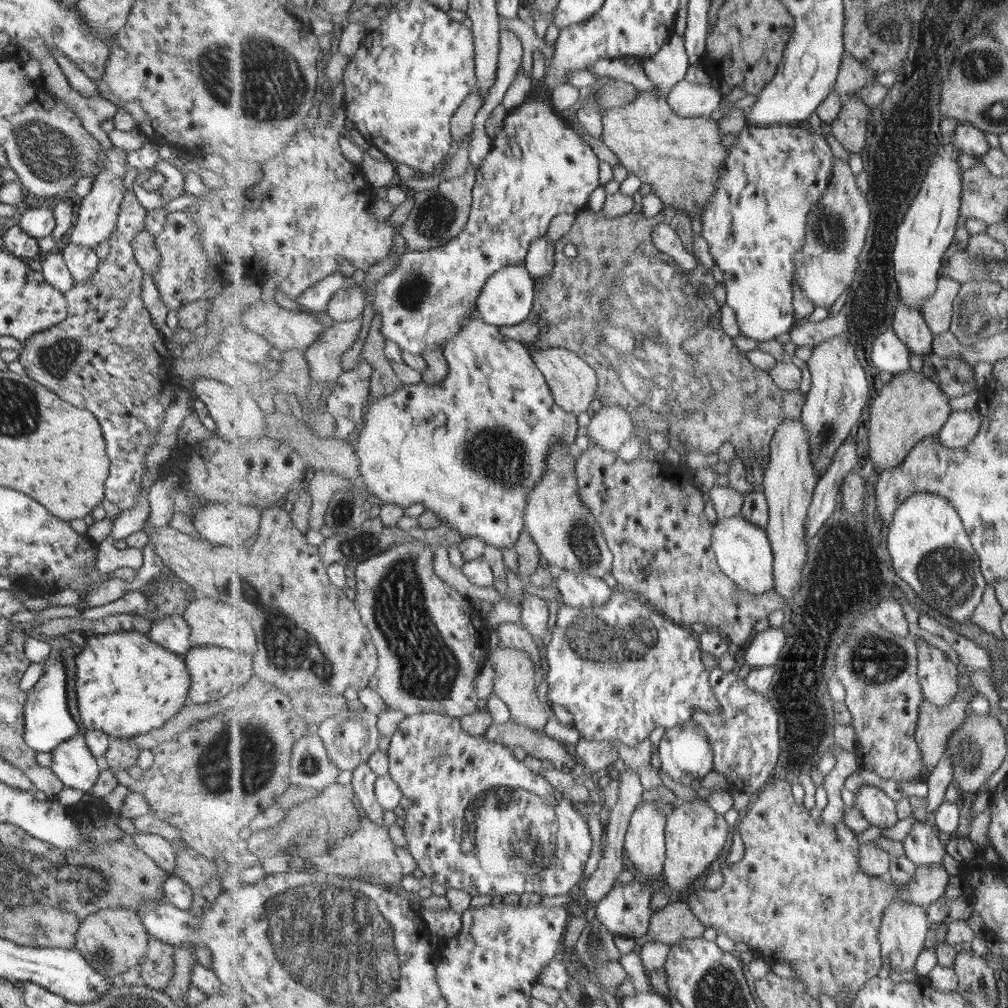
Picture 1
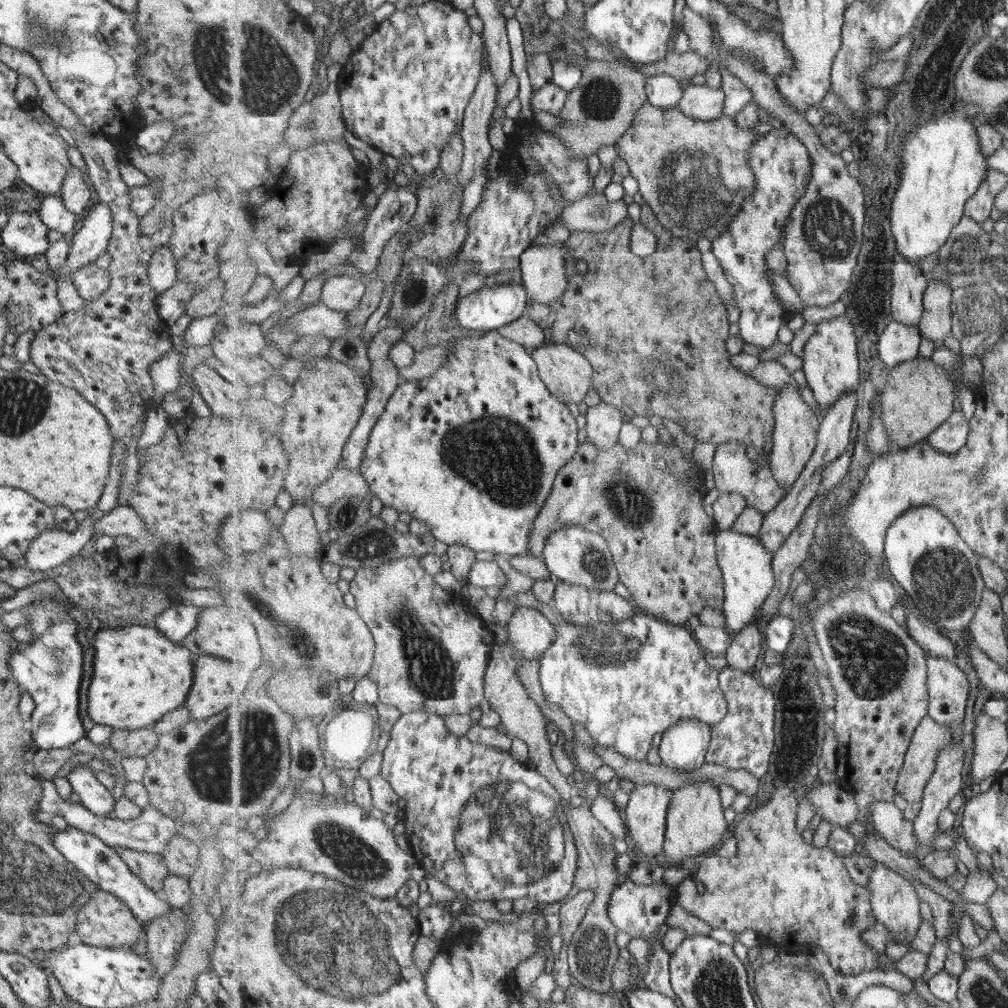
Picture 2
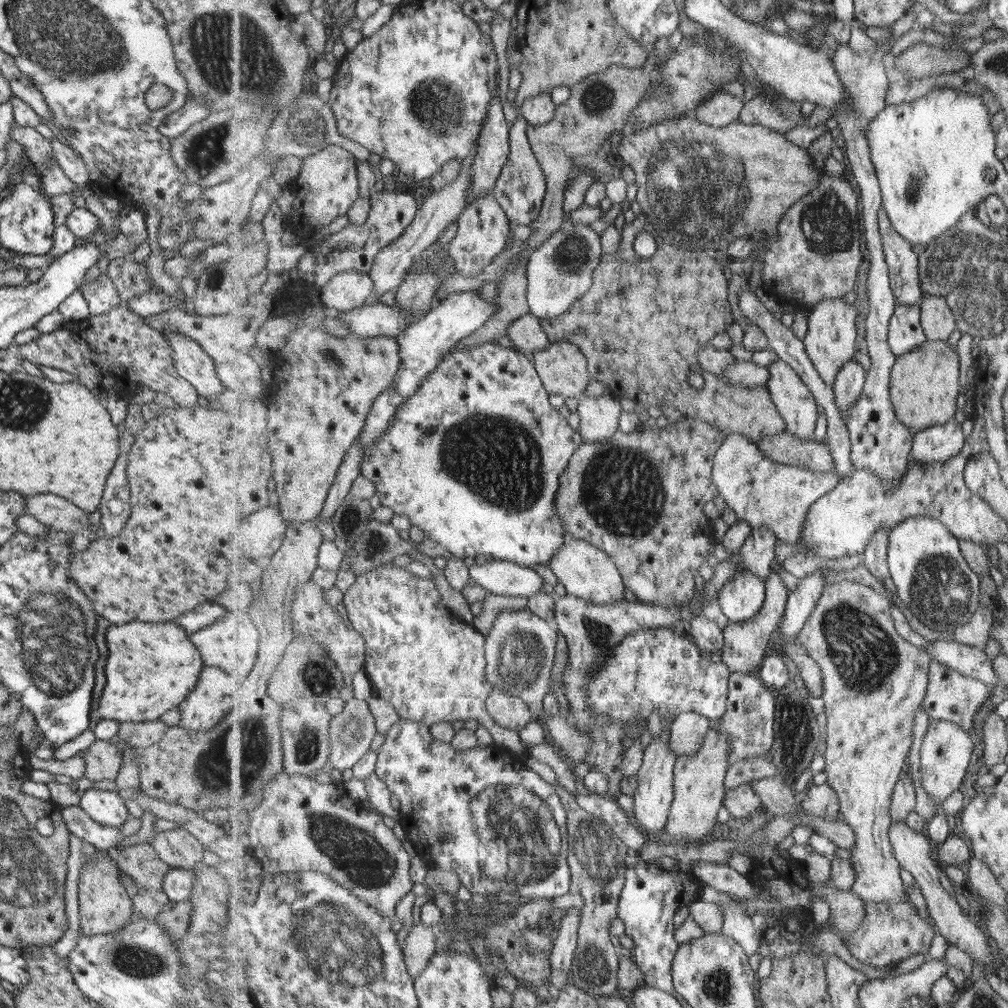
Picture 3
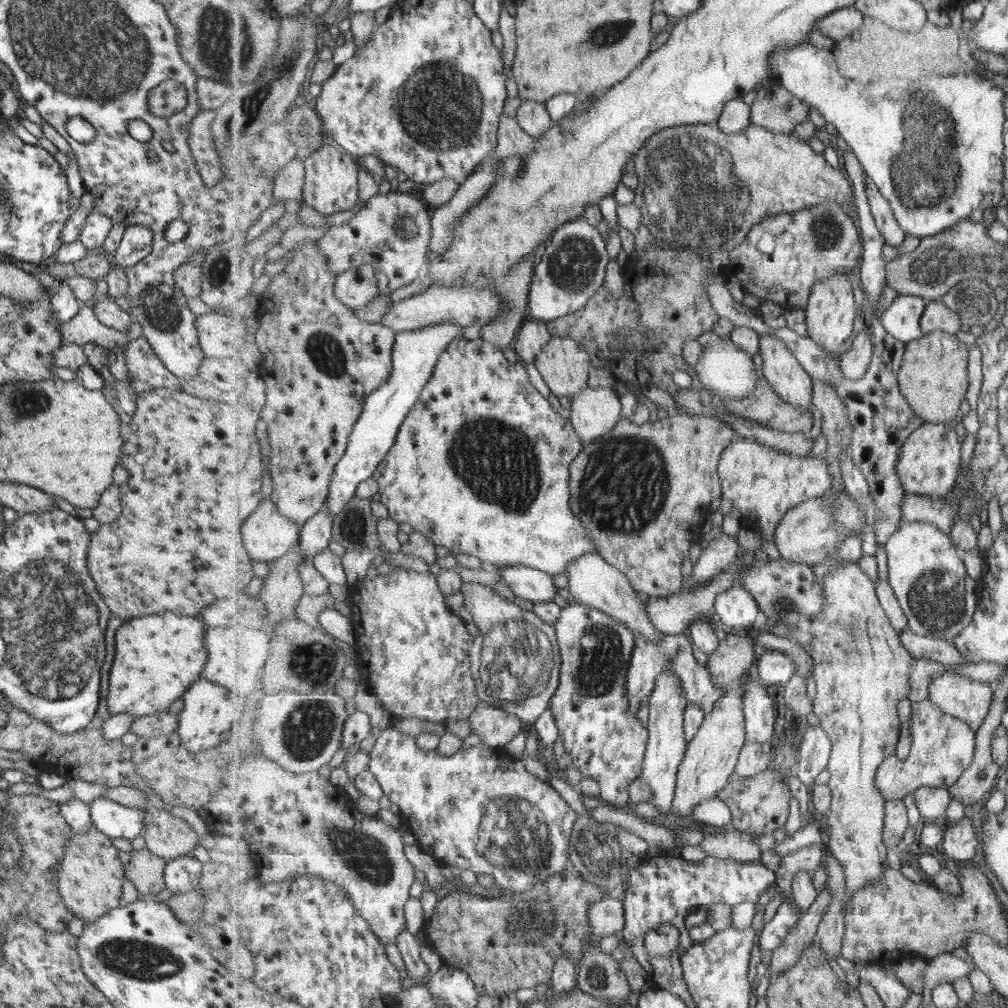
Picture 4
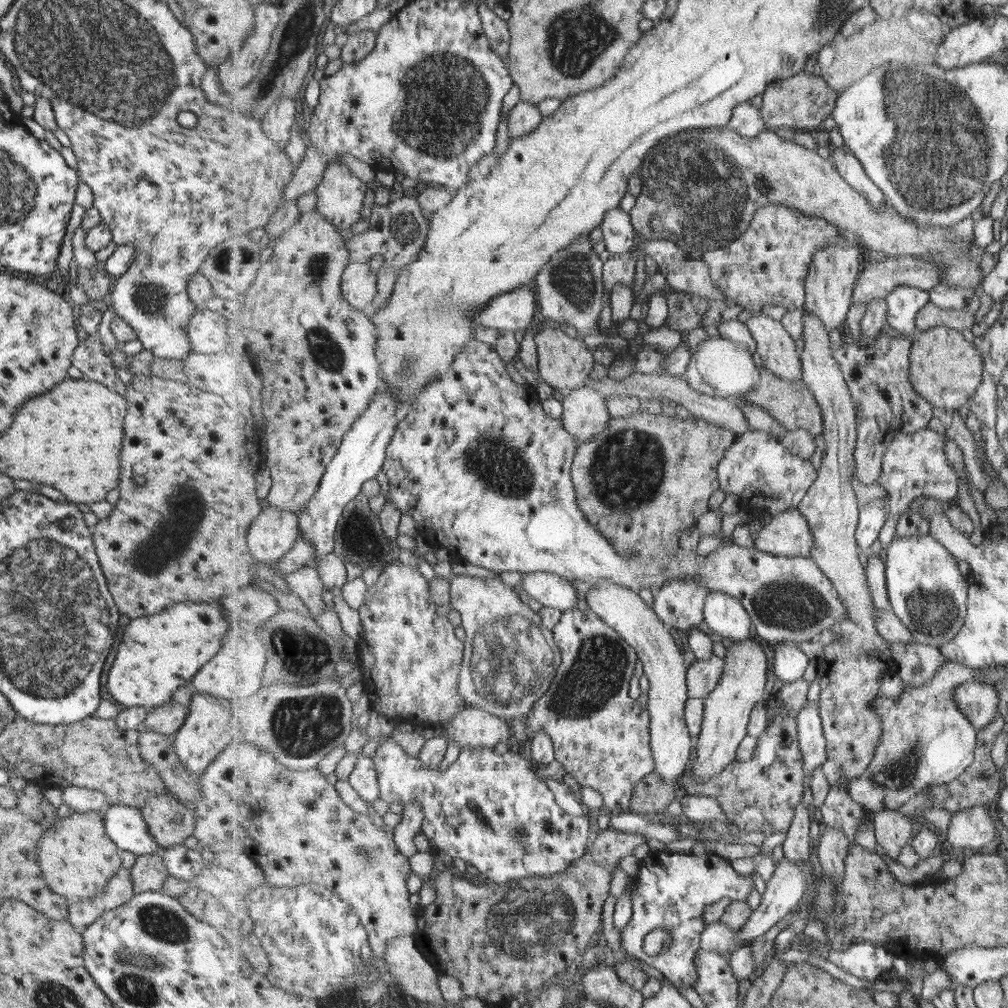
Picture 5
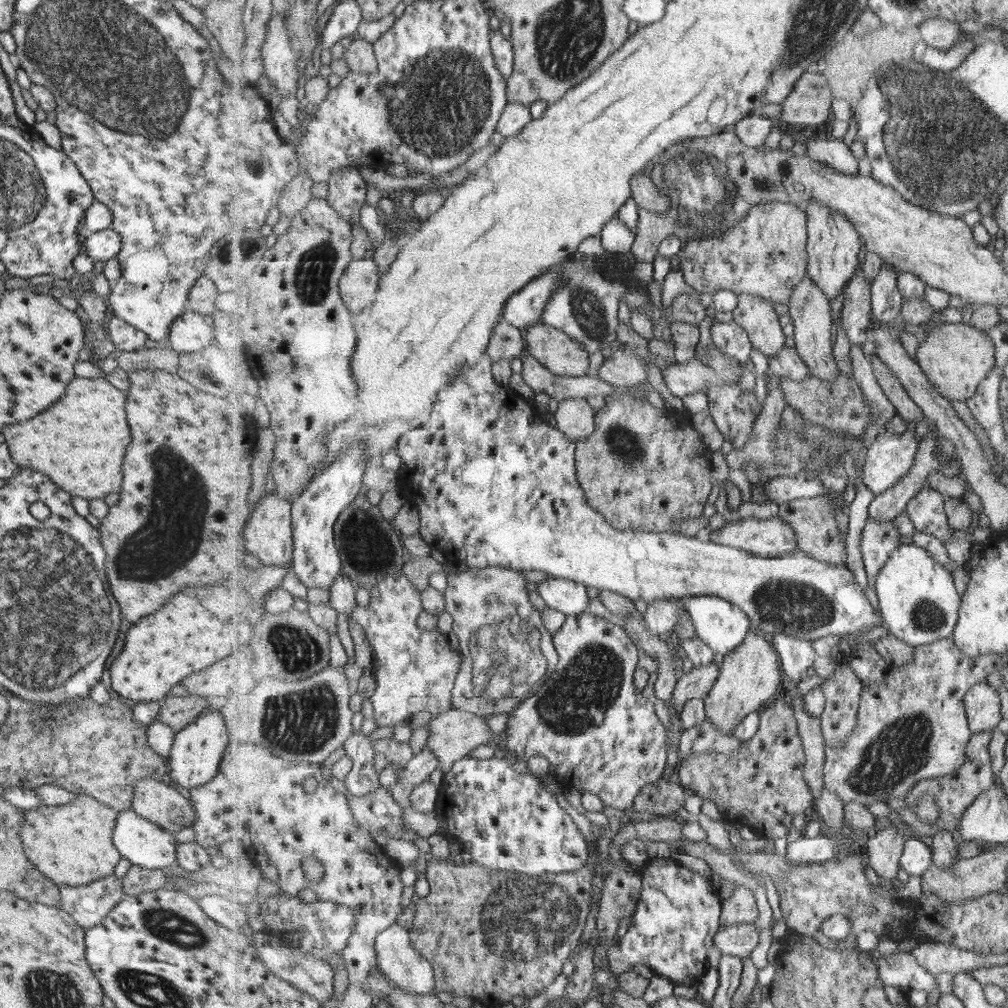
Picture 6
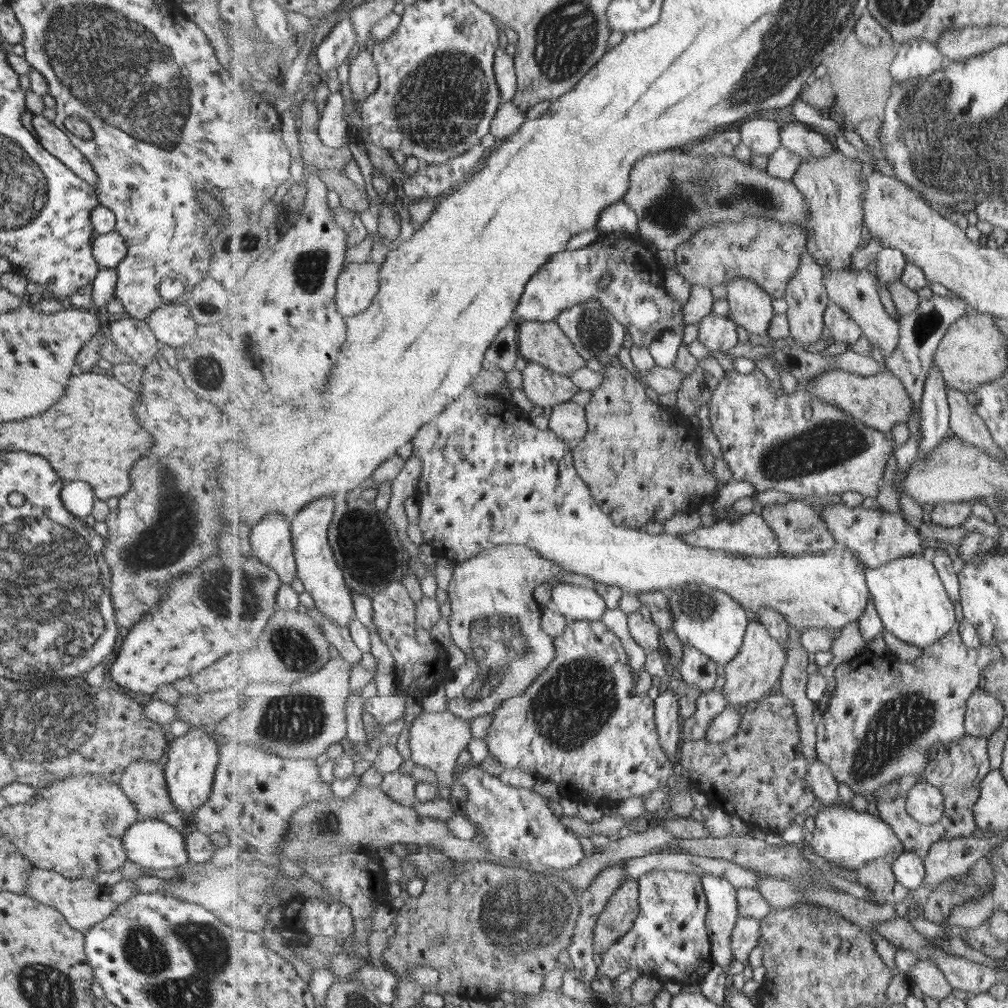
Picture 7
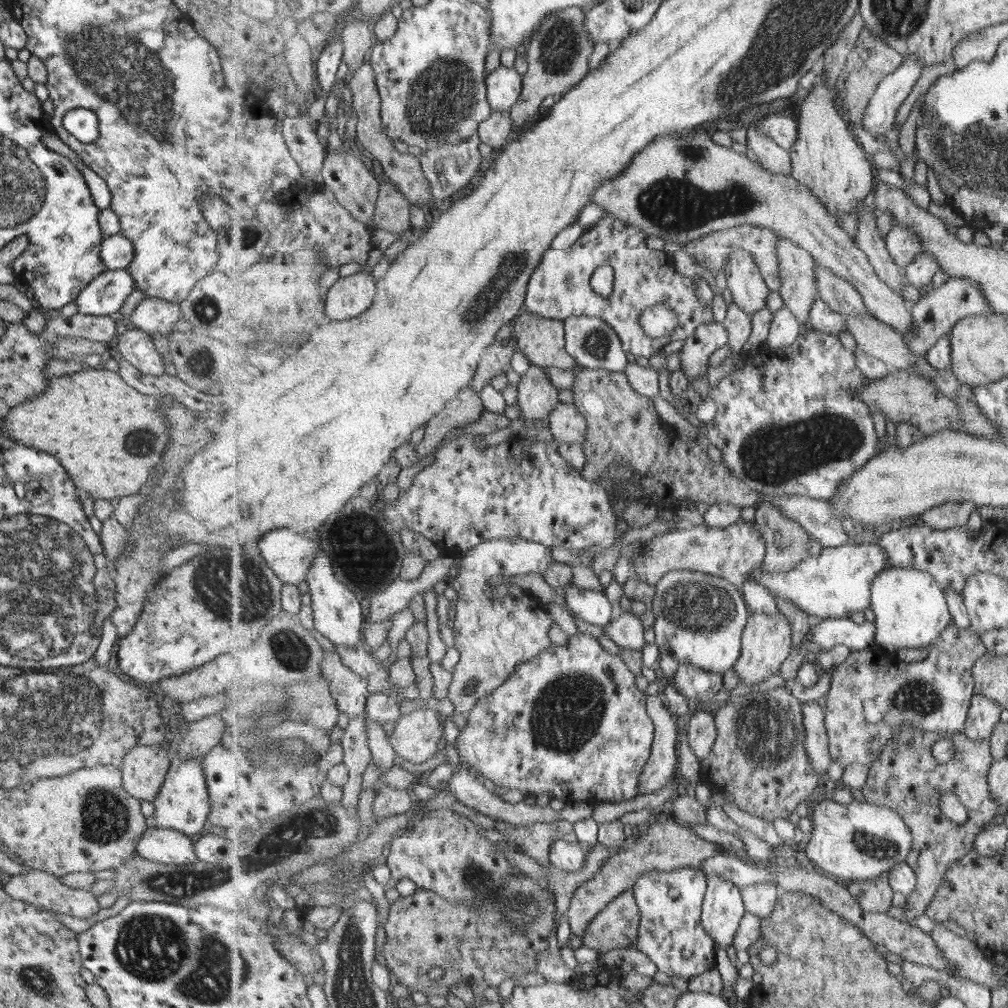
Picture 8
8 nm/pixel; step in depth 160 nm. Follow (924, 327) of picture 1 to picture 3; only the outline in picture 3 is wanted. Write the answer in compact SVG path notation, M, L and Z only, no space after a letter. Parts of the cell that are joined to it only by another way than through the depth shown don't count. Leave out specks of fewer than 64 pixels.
M883 206L879 211L879 220L882 239L884 242L885 258L889 267L890 283L895 298L897 299L898 304L904 304L905 306L918 304L925 295L922 289L924 280L919 272L920 254L913 252L913 250L911 250L911 242L906 238L903 238L903 236L895 230L895 227Z

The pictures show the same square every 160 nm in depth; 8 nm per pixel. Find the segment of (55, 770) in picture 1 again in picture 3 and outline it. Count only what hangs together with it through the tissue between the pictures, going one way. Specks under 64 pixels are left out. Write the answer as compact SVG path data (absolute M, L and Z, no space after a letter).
M90 787L79 796L79 808L105 827L119 827L129 818L121 793Z

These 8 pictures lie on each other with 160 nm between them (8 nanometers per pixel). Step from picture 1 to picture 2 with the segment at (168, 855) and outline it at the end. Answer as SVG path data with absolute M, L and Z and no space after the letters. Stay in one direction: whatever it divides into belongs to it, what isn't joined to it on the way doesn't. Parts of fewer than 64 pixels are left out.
M50 779L41 780L41 795L39 797L40 799L36 806L38 812L45 812L45 814L51 812L53 815L60 816L65 820L67 826L97 835L101 842L104 842L111 848L120 846L136 851L162 854L165 845L179 828L177 822L173 821L168 816L161 814L157 810L144 812L137 820L131 819L128 821L117 820L112 816L97 816L96 814L89 812L86 808L83 808L83 805L80 803L70 804L68 801L64 801L60 798Z

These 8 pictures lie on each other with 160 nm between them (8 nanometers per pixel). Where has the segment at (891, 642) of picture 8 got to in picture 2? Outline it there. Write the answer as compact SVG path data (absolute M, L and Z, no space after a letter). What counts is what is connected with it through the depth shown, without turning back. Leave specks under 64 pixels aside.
M934 506L906 510L890 527L885 546L887 570L914 611L948 630L969 628L987 586L980 571L980 557L942 510Z

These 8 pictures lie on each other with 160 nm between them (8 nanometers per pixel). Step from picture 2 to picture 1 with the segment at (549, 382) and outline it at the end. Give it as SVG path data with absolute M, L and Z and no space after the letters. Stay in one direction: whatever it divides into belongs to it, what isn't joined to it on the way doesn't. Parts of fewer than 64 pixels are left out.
M553 347L551 349L537 350L533 354L534 361L545 375L547 385L555 397L557 405L567 413L579 415L591 407L597 394L597 374L595 368L575 351L568 347Z

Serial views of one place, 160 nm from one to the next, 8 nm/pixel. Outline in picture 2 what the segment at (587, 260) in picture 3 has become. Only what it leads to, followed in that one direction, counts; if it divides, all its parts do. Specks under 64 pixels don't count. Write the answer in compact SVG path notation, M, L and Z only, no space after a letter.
M555 243L540 247L531 245L521 254L521 283L528 292L529 304L533 301L555 302L567 290L565 253L567 256L567 248Z

